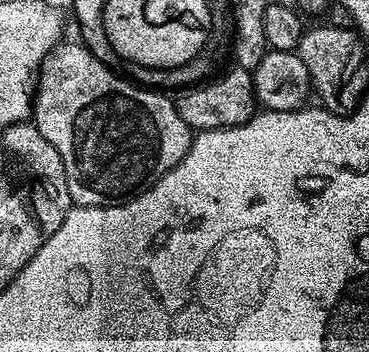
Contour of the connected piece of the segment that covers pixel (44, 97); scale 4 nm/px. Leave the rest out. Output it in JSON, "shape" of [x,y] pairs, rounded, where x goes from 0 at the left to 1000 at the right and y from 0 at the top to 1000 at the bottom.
{"shape":[[[201,119],[201,125],[157,122],[125,153],[122,168],[111,173],[106,213],[95,227],[95,281],[84,295],[84,341],[100,355],[106,381],[117,381],[117,392],[127,392],[127,403],[138,403],[138,415],[149,415],[160,426],[160,449],[171,449],[171,472],[182,494],[182,517],[187,520],[187,548],[198,565],[201,582],[214,591],[236,585],[290,585],[293,580],[322,580],[350,565],[352,557],[374,557],[390,545],[396,534],[407,534],[431,506],[442,506],[442,494],[453,494],[480,469],[507,438],[507,426],[523,409],[528,375],[512,364],[507,347],[488,332],[477,293],[466,281],[455,284],[455,270],[439,267],[425,256],[407,256],[401,247],[374,244],[369,236],[352,233],[336,213],[314,216],[309,196],[263,170],[241,151],[228,125]]]}

